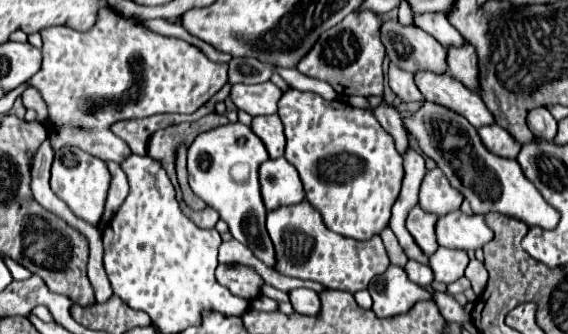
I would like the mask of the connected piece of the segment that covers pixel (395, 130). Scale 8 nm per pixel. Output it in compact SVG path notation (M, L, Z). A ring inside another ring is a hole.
M382 99L382 103L374 109L374 117L376 117L378 123L394 137L396 149L398 149L400 153L404 153L408 141L406 141L406 131L404 131L402 121L400 121L400 113Z

